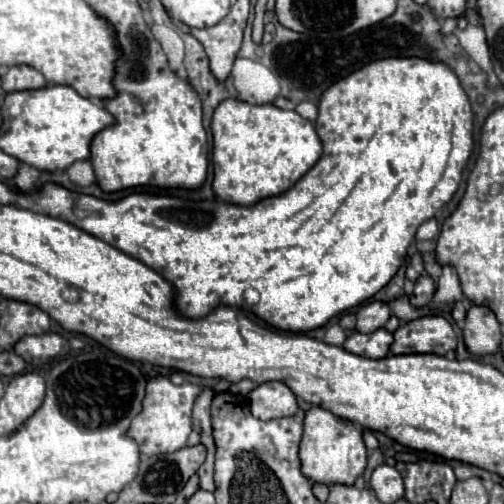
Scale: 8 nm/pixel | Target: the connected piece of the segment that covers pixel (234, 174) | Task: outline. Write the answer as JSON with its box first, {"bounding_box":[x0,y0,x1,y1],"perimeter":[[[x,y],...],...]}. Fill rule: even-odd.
{"bounding_box":[212,98,322,204],"perimeter":[[[240,98],[224,100],[212,116],[212,188],[220,200],[230,204],[256,204],[256,200],[286,192],[320,158],[322,142],[310,120],[294,110],[282,110],[274,104],[254,106]]]}

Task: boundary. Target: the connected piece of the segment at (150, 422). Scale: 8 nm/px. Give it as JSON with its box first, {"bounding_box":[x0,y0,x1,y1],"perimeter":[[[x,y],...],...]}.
{"bounding_box":[128,376,200,456],"perimeter":[[[164,376],[150,378],[146,384],[146,396],[142,400],[140,414],[132,420],[128,428],[128,436],[134,438],[140,446],[140,454],[154,456],[154,454],[166,454],[176,452],[186,446],[188,434],[192,432],[192,406],[200,394],[200,386],[196,384],[172,384]]]}

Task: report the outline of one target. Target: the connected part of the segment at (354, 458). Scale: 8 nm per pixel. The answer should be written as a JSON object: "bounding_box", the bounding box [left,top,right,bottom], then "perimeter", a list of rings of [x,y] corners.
{"bounding_box":[300,406,366,486],"perimeter":[[[312,406],[304,418],[304,434],[300,442],[300,466],[302,474],[310,482],[318,484],[346,484],[352,486],[366,468],[366,446],[362,434],[352,426],[350,420],[338,418],[332,412]]]}

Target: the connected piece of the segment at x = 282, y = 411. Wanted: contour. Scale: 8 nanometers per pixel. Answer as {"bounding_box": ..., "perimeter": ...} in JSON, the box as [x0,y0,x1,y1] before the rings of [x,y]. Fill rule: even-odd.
{"bounding_box":[248,382,298,420],"perimeter":[[[264,382],[248,394],[248,400],[250,412],[260,420],[294,416],[298,410],[296,396],[284,382]]]}

